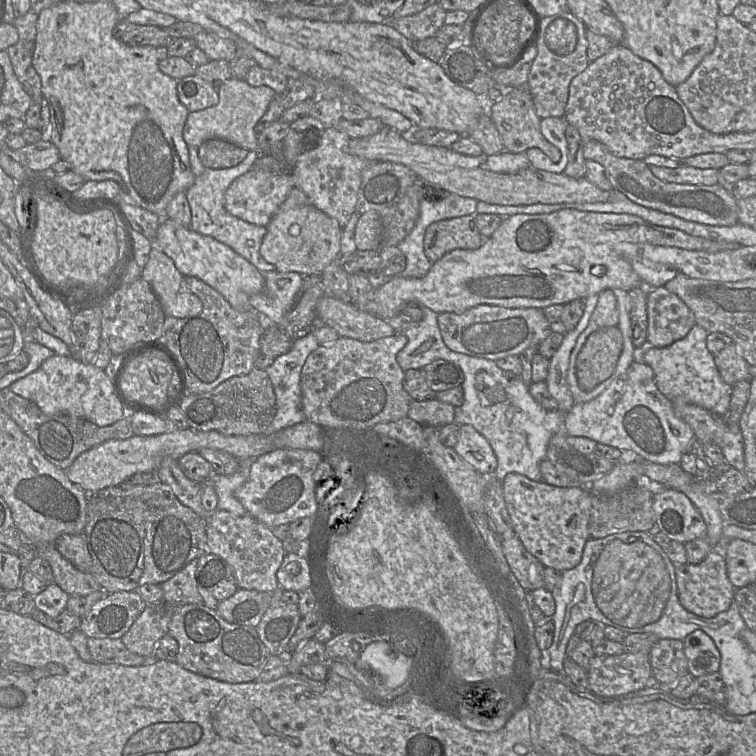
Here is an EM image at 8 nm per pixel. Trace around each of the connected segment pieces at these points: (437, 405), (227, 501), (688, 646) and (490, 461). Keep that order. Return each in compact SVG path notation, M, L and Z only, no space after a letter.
M436 398L426 401L412 400L408 417L432 427L440 427L454 422L455 407Z
M255 459L239 460L239 470L229 476L220 475L211 469L208 480L214 486L218 497L217 509L228 511L237 516L248 514L241 502L235 497L235 491L248 480L250 467Z
M695 630L683 639L688 672L701 677L720 669L720 652L713 639L702 630Z
M460 425L459 438L454 449L482 474L493 473L497 467L497 458L490 443L472 425Z

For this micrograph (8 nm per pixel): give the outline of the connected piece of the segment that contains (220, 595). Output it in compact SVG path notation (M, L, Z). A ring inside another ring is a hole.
M210 552L199 557L196 580L199 592L200 589L204 589L219 602L228 599L239 589L229 564L220 556Z

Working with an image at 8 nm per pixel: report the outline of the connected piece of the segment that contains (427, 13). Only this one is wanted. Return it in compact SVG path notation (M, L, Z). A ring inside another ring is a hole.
M439 2L419 13L392 19L391 25L409 41L432 37L445 24L447 11Z

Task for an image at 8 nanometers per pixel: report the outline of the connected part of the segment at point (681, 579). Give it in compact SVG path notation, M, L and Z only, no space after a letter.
M712 549L698 564L675 565L675 572L679 601L689 612L700 617L712 618L731 606L736 588L728 578L726 560L722 551Z

